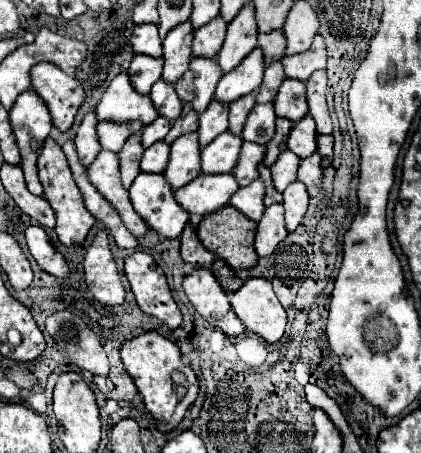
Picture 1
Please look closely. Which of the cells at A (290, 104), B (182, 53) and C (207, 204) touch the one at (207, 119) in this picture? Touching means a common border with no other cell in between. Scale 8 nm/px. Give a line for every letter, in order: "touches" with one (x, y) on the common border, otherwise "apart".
A: apart
B: apart
C: apart

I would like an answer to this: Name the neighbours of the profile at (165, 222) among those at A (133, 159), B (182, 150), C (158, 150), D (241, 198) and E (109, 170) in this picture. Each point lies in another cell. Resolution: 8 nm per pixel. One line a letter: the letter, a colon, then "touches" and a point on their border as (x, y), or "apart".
A: touches (134, 180)
B: touches (168, 182)
C: touches (152, 172)
D: apart
E: touches (136, 210)

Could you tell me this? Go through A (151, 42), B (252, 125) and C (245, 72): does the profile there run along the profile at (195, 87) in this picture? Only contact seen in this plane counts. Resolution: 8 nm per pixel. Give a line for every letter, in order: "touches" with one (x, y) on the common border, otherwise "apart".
A: apart
B: apart
C: touches (217, 85)

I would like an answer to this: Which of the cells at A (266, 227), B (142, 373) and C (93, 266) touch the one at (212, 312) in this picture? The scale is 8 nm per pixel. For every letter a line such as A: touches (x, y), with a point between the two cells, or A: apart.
A: apart
B: apart
C: apart

